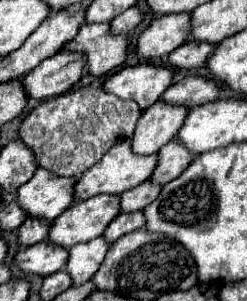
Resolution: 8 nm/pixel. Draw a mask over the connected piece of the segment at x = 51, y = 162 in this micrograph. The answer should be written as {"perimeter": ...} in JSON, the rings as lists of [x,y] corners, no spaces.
{"perimeter":[[[91,84],[41,102],[23,118],[19,140],[33,150],[39,168],[55,172],[57,176],[79,178],[87,168],[101,160],[117,140],[125,140],[133,134],[139,116],[141,108],[133,100],[121,100],[103,92],[101,86]]]}

